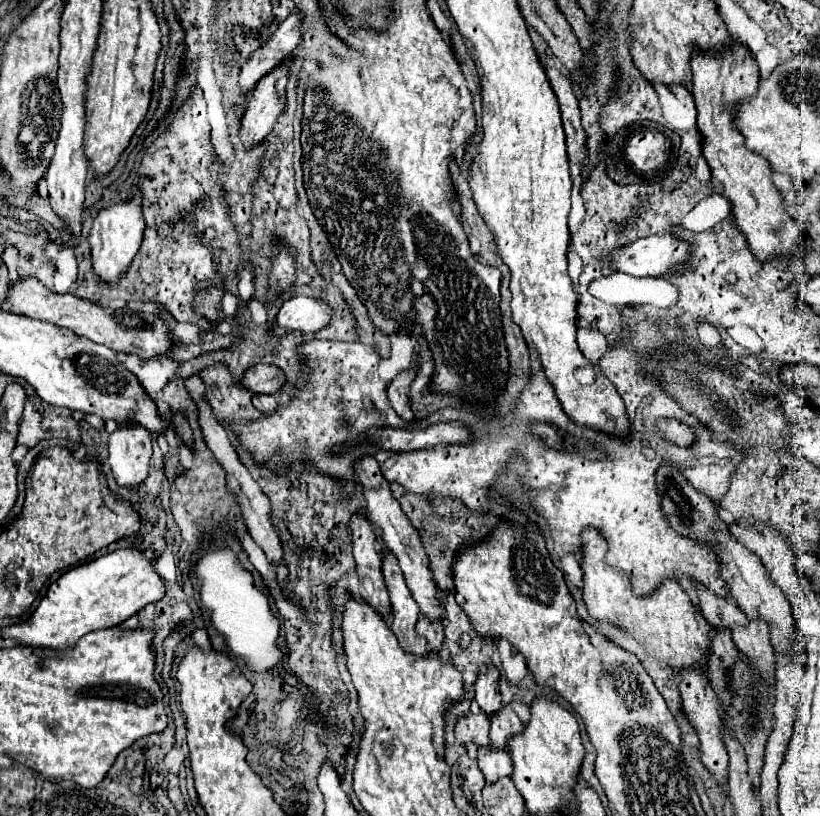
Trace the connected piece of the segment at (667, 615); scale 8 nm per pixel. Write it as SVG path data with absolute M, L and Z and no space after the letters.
M585 528L581 532L583 540L583 602L587 604L587 612L591 618L609 620L621 628L625 628L631 636L645 644L647 652L663 662L667 662L673 670L681 670L687 666L705 664L705 654L709 652L709 632L711 626L701 618L699 608L691 602L685 588L671 578L665 578L661 586L645 596L637 596L631 588L631 578L613 570L605 562L605 554L609 544L603 534L593 528Z

